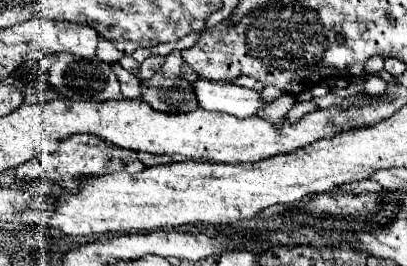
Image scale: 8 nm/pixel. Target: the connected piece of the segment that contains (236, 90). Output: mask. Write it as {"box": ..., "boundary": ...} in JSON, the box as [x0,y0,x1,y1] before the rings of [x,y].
{"box":[193,80,265,118],"boundary":[[[197,80],[193,82],[193,92],[197,94],[197,102],[203,110],[225,112],[237,118],[257,116],[257,110],[265,106],[259,92],[235,86],[231,82]]]}

